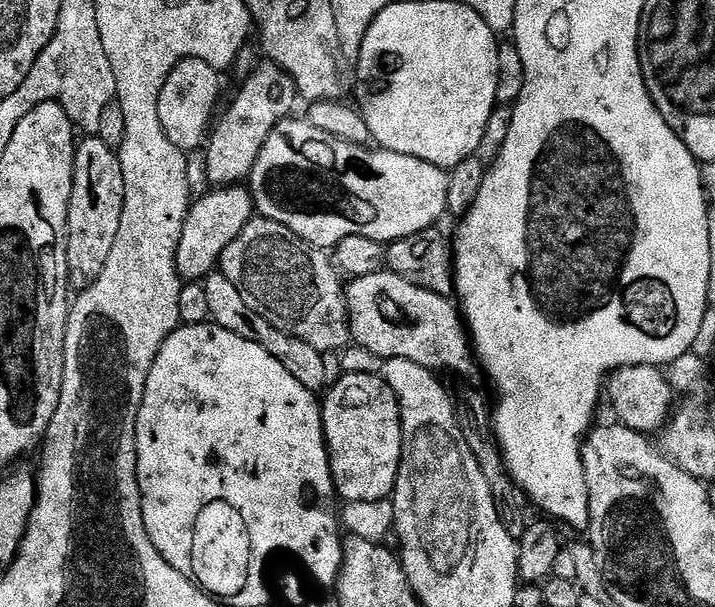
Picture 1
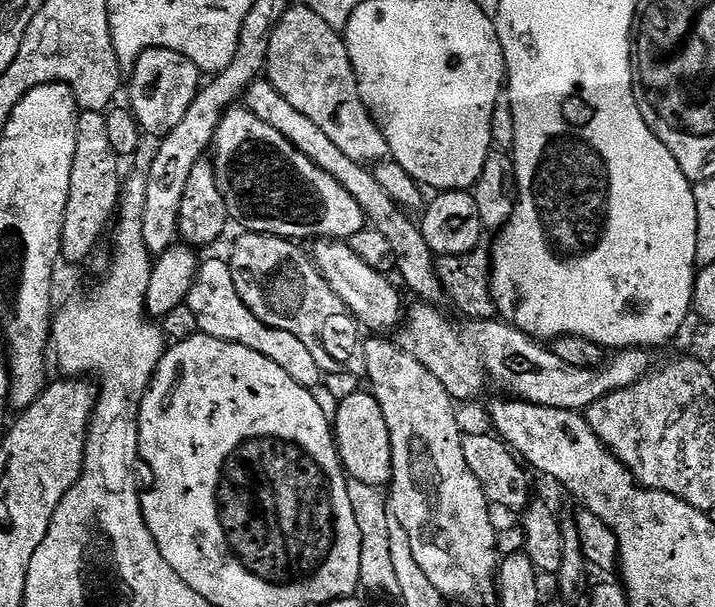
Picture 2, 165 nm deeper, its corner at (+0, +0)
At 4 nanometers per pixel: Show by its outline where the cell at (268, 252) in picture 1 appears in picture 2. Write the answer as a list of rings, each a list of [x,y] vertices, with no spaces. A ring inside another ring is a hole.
[[[244,232],[236,240],[230,255],[230,267],[234,286],[238,286],[238,294],[252,313],[266,326],[274,326],[278,330],[286,330],[286,334],[294,334],[306,350],[310,350],[314,362],[318,362],[321,373],[351,373],[359,377],[366,376],[365,350],[360,346],[361,325],[348,308],[330,290],[326,278],[316,268],[316,262],[307,251],[303,252],[299,243],[286,240],[282,236],[267,236],[261,232]]]

